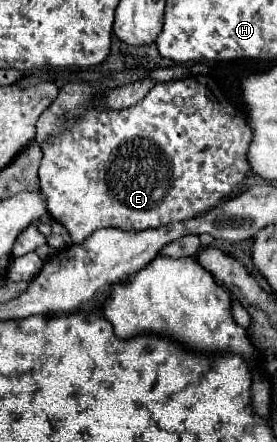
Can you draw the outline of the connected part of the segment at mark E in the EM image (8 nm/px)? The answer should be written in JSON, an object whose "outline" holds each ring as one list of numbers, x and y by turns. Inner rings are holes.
{"outline":[[187,76,181,80,157,82,139,104,119,110,119,112,109,110,109,108,87,108,85,114,73,112,77,108,77,104,87,102,87,106,89,106,89,94,97,94,97,90,89,88,89,84,85,84,85,82,67,82,65,86,61,86,55,102,37,120,37,140,43,146,43,160,41,160,41,168,39,168,41,190,47,196,47,208,51,212,51,216,69,230,73,244,85,242,99,228,119,228,125,232,141,232,147,228,157,228,157,226,165,226,171,222,183,222,183,220,201,216,201,214,213,210,215,206,219,206,223,200,227,200,229,194,233,192,233,188,251,170,247,152,249,152,249,144,253,140,253,136,251,136,253,128,251,128,249,120,219,92,219,88,215,88,213,84,209,86,203,76]]}

